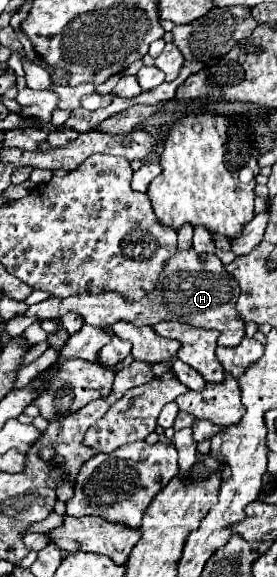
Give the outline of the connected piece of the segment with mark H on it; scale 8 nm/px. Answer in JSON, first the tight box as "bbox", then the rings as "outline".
{"bbox":[24,248,244,348],"outline":[[[192,248],[176,252],[162,270],[162,278],[158,278],[158,286],[154,286],[154,292],[146,294],[138,302],[128,302],[118,292],[102,292],[102,294],[82,294],[82,296],[70,296],[70,298],[48,298],[44,302],[38,302],[28,308],[24,316],[34,316],[38,320],[56,320],[62,314],[76,312],[84,318],[86,324],[92,326],[112,326],[120,320],[132,322],[136,326],[144,324],[158,324],[158,322],[184,322],[196,328],[214,328],[220,332],[218,346],[234,348],[244,338],[244,320],[236,312],[236,300],[238,300],[238,282],[226,272],[224,264],[214,256],[208,254],[202,262],[198,252]]]}

